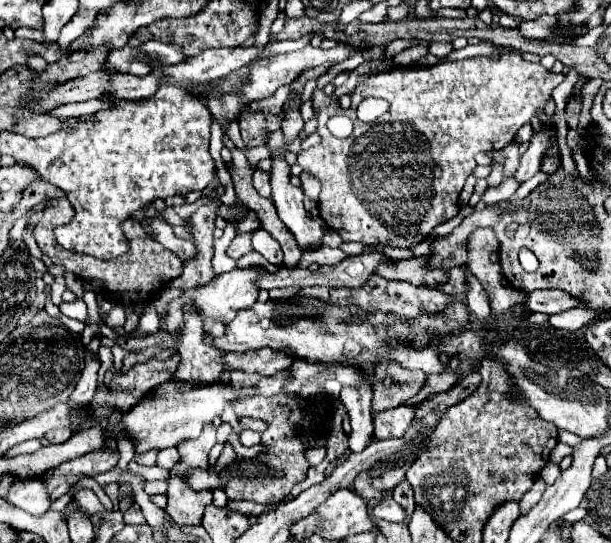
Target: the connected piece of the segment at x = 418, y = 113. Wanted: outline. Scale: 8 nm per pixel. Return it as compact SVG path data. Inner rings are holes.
M501 53L499 59L491 59L491 57L471 57L471 59L463 59L463 61L445 61L445 63L439 63L439 65L433 65L433 67L421 67L421 69L409 69L409 67L399 66L395 67L395 69L389 69L389 71L383 71L383 73L377 73L377 75L371 75L365 83L357 85L357 93L351 95L351 99L353 99L351 109L347 109L347 111L341 109L339 103L333 101L331 97L327 97L323 91L315 91L313 93L313 105L315 105L315 111L319 113L319 127L317 127L317 131L323 137L323 141L317 147L311 147L307 151L301 151L297 163L303 167L303 171L313 173L321 181L321 187L323 187L321 189L321 195L319 195L321 219L327 223L329 229L333 229L335 233L339 233L345 243L357 241L357 243L363 243L363 245L387 245L387 247L399 247L399 249L411 249L413 245L419 245L421 241L425 241L431 235L431 231L433 231L435 225L445 223L445 221L457 217L457 213L461 209L457 199L459 199L459 193L461 193L461 189L465 185L465 179L475 169L475 155L481 153L481 151L499 151L505 145L509 145L515 139L517 131L525 123L529 123L539 109L545 107L545 101L551 97L551 91L563 81L563 77L565 77L563 73L551 73L551 71L547 71L541 63L529 63L523 57L519 57L519 55ZM367 97L387 99L391 103L389 113L385 113L375 123L361 123L361 121L357 121L357 115L355 115L357 105L363 99L367 99ZM333 115L347 115L347 117L353 119L355 131L353 131L353 135L349 139L337 139L337 137L333 137L329 133L329 129L327 129L325 123Z

